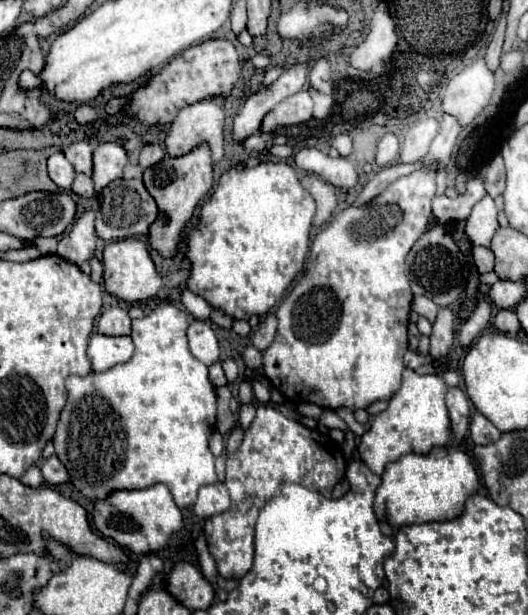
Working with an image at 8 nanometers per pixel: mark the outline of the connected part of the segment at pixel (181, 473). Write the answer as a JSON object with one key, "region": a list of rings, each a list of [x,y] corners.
{"region":[[[161,304],[157,306],[149,316],[141,318],[141,320],[133,320],[133,330],[143,330],[143,340],[139,340],[139,336],[135,334],[135,356],[125,362],[125,364],[117,364],[105,372],[91,372],[87,376],[69,376],[65,380],[65,386],[67,386],[67,392],[69,392],[69,398],[67,398],[67,404],[61,412],[61,418],[59,418],[59,424],[57,424],[57,432],[53,436],[53,444],[55,444],[55,456],[63,462],[63,466],[67,468],[69,476],[71,476],[71,484],[83,494],[87,496],[89,500],[101,500],[105,498],[105,494],[109,494],[109,490],[119,490],[119,488],[145,488],[145,486],[153,486],[157,482],[165,484],[171,494],[173,494],[173,500],[179,508],[185,508],[185,506],[191,506],[195,504],[197,500],[197,490],[199,486],[203,484],[213,484],[217,482],[217,474],[215,474],[215,466],[213,466],[213,460],[215,456],[211,454],[209,450],[209,436],[213,434],[213,428],[215,428],[215,414],[217,414],[217,404],[215,404],[215,386],[209,382],[209,376],[207,376],[207,366],[201,364],[199,360],[195,360],[187,348],[187,338],[185,338],[185,330],[189,326],[189,320],[187,320],[187,314],[179,308],[175,308],[173,304]]]}

